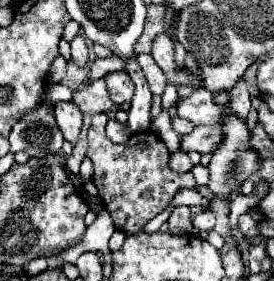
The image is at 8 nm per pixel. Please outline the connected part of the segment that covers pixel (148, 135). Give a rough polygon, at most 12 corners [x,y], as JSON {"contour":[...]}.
{"contour":[[95,114],[87,156],[115,226],[127,234],[161,214],[197,188],[169,168],[153,130],[125,144]]}

